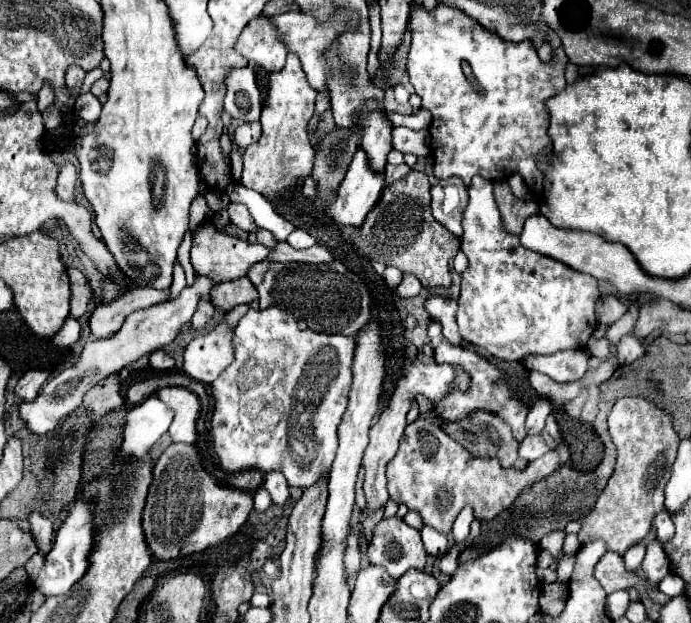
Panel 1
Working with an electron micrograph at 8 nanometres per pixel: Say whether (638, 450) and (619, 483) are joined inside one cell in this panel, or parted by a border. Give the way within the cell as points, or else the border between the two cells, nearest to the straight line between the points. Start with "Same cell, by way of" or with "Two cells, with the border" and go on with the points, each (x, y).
Same cell, by way of (636, 470)

